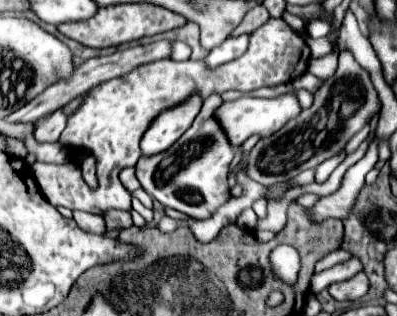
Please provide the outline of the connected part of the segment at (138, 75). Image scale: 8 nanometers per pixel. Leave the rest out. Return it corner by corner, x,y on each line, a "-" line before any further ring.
269,18
261,28
251,34
249,48
241,58
221,64
217,68
205,66
203,60
157,60
151,64
143,64
125,76
113,78
91,88
83,104
69,118
67,133
61,134
59,142
66,147
93,150
93,156
97,158
99,186
92,190
83,180
81,168
72,161
63,165
35,162
33,177
39,184
41,194
53,206
85,210
99,216
113,208
131,210
131,194
119,182
119,170
137,164
137,160
141,158
141,136
149,130
149,124
153,124
153,120
161,112
183,104
185,100
189,100
189,96
195,94
201,96
201,100
207,100
207,96
213,92
251,92
261,86
277,86
289,82
307,72
309,56
311,52
303,36
291,30
291,26
283,18

